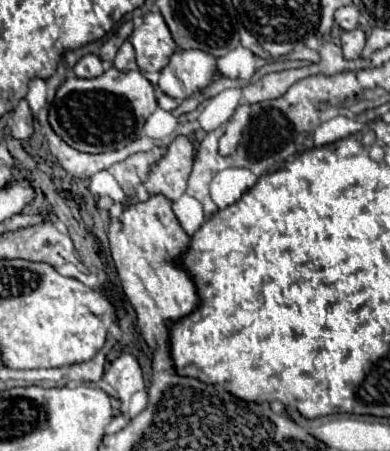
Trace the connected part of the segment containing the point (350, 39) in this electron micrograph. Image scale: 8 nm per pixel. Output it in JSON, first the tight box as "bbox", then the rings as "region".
{"bbox":[341,28,365,60],"region":[[[361,28],[341,34],[341,50],[343,50],[345,60],[359,58],[363,52],[363,46],[365,46],[365,32]]]}

